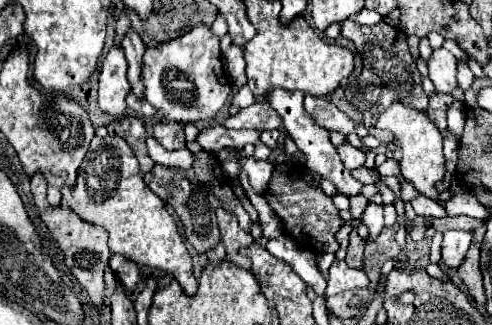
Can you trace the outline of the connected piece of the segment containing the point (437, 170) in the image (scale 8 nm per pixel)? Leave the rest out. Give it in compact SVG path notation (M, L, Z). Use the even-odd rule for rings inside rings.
M391 104L377 118L377 122L373 126L375 128L381 128L381 130L389 130L397 138L397 142L399 142L399 146L403 150L403 158L399 162L403 178L407 182L411 182L421 196L427 196L427 198L439 202L441 190L437 188L437 184L447 174L445 156L443 156L443 136L439 134L437 126L427 118L427 114L423 114L423 112L415 110L415 108L407 108L403 104Z

